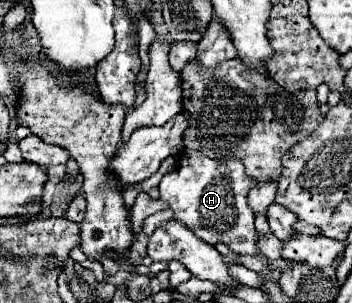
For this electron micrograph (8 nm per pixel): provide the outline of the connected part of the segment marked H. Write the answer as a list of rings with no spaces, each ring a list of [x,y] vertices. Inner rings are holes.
[[[184,150],[176,170],[166,174],[160,182],[160,200],[168,202],[174,218],[184,222],[198,238],[208,244],[224,242],[236,254],[260,254],[256,248],[254,212],[248,206],[248,190],[254,180],[244,172],[240,160],[212,160],[204,152]]]

